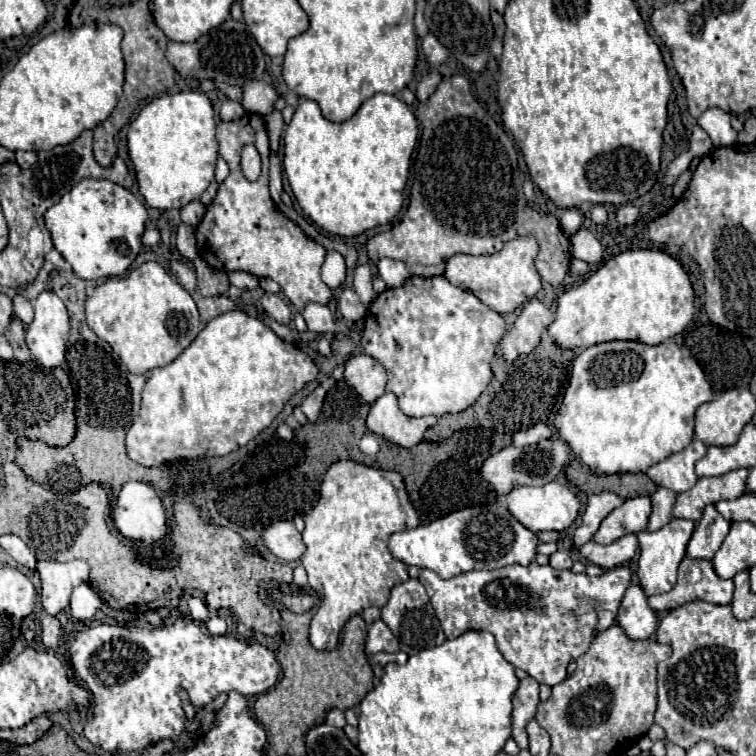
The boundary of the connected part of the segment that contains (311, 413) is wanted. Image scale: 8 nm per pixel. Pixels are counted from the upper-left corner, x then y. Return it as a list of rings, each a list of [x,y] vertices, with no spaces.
[[[317,386],[301,404],[301,410],[305,412],[305,416],[309,418],[309,422],[317,422],[321,416],[321,406],[323,406],[323,398],[325,398],[325,390],[321,386]]]

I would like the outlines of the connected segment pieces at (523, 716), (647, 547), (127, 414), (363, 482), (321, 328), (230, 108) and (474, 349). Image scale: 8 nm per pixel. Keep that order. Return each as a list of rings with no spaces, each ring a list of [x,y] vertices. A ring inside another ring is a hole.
[[[535,678],[521,680],[515,696],[513,696],[513,714],[511,714],[511,728],[513,738],[519,748],[527,748],[527,722],[535,716],[539,704],[539,682]]]
[[[673,518],[661,530],[655,530],[655,532],[643,530],[643,532],[637,534],[639,550],[641,550],[639,552],[639,562],[637,562],[637,566],[639,566],[637,576],[639,576],[641,588],[645,590],[647,596],[651,596],[651,594],[663,594],[663,592],[669,592],[673,588],[673,584],[677,580],[677,566],[679,566],[679,562],[685,556],[687,544],[689,544],[691,534],[693,534],[693,528],[695,528],[693,520]]]
[[[69,342],[67,344],[66,371],[76,394],[75,416],[77,434],[65,448],[51,448],[39,440],[17,440],[15,464],[35,482],[45,484],[57,492],[75,492],[87,484],[109,484],[113,492],[129,480],[151,484],[159,496],[171,492],[167,486],[167,468],[147,468],[129,460],[125,452],[125,432],[131,426],[131,392],[125,372],[121,372],[111,348],[105,342]],[[97,374],[97,378],[95,378]],[[97,402],[97,410],[95,410]]]
[[[339,460],[327,470],[321,484],[319,502],[307,514],[305,530],[303,530],[303,542],[307,550],[301,556],[301,564],[309,574],[309,586],[321,596],[321,606],[311,620],[311,632],[309,632],[309,640],[313,648],[333,650],[339,642],[339,634],[345,622],[351,616],[361,614],[367,606],[383,608],[389,600],[389,590],[397,582],[405,582],[409,578],[407,566],[391,556],[387,540],[393,532],[415,528],[417,524],[419,524],[419,516],[411,506],[411,500],[403,484],[403,476],[399,472],[387,472],[353,460]]]
[[[309,302],[303,310],[301,310],[305,322],[307,322],[307,328],[311,332],[317,332],[317,334],[333,334],[335,332],[335,322],[333,322],[333,314],[327,306],[323,304],[317,304],[317,302]]]
[[[225,100],[223,106],[221,106],[221,112],[219,112],[221,120],[237,120],[243,114],[245,114],[243,106],[239,102],[235,102],[235,100]]]
[[[445,276],[433,278],[409,278],[399,288],[387,288],[371,302],[365,318],[361,346],[365,354],[377,358],[387,374],[387,390],[395,392],[399,406],[407,416],[443,416],[463,412],[473,406],[481,392],[493,378],[491,360],[497,352],[497,344],[507,332],[507,324],[501,314],[493,312],[473,292],[449,284]]]

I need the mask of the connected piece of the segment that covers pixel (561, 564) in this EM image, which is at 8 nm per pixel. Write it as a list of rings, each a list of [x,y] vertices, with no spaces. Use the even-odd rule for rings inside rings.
[[[557,550],[555,554],[551,554],[549,564],[551,564],[553,568],[563,570],[563,568],[571,568],[571,566],[573,566],[573,560],[571,560],[571,556],[569,556],[565,550]]]

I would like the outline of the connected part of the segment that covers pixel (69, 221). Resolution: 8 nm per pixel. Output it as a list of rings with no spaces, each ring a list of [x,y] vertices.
[[[93,178],[81,180],[75,188],[71,188],[67,194],[63,194],[55,206],[51,206],[45,212],[45,226],[51,232],[55,248],[71,264],[73,272],[83,280],[125,276],[129,266],[133,264],[135,256],[141,250],[141,236],[145,230],[145,222],[147,222],[145,206],[127,188],[123,188],[111,180],[93,180]]]

